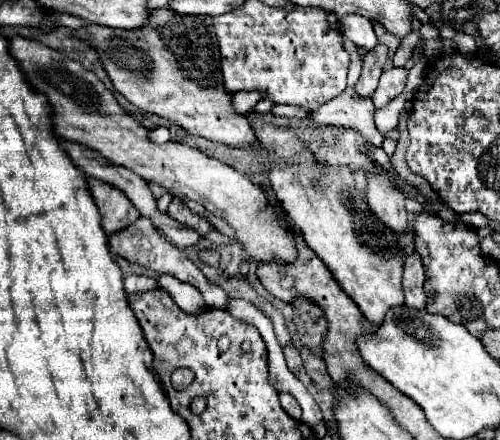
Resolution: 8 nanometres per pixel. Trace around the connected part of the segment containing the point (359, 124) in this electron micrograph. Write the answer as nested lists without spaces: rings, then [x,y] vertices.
[[[352,87],[342,91],[342,95],[326,101],[318,111],[310,113],[310,119],[320,125],[342,125],[352,127],[362,133],[374,147],[382,145],[382,135],[374,125],[376,105],[372,99],[364,99],[354,93]]]

